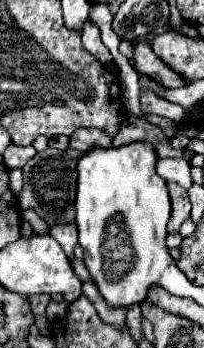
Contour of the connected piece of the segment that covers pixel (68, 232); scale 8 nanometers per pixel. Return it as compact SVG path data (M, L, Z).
M64 224L64 226L48 226L50 228L50 236L58 240L58 244L64 248L64 252L68 256L72 256L74 246L78 244L78 230L76 224Z

